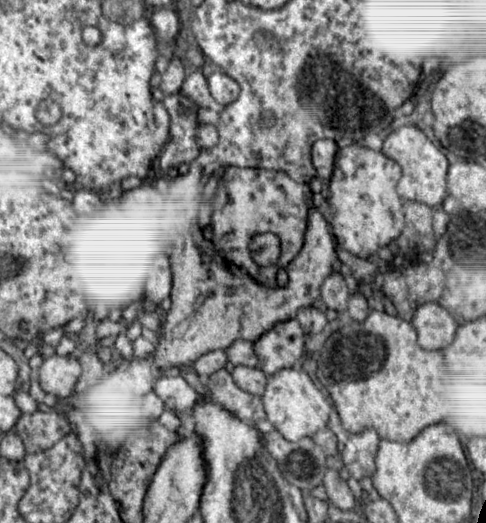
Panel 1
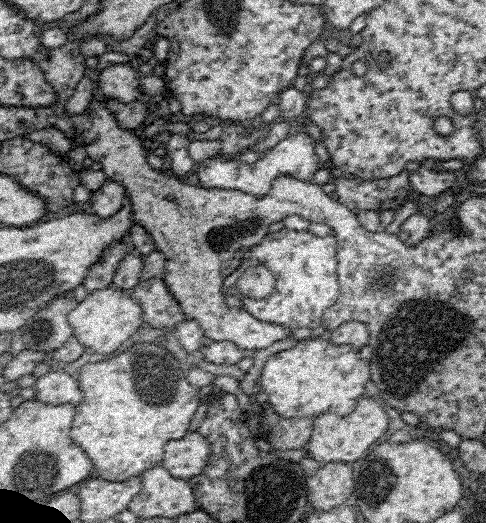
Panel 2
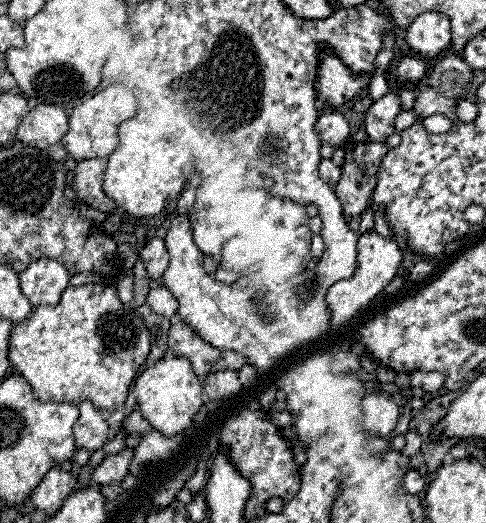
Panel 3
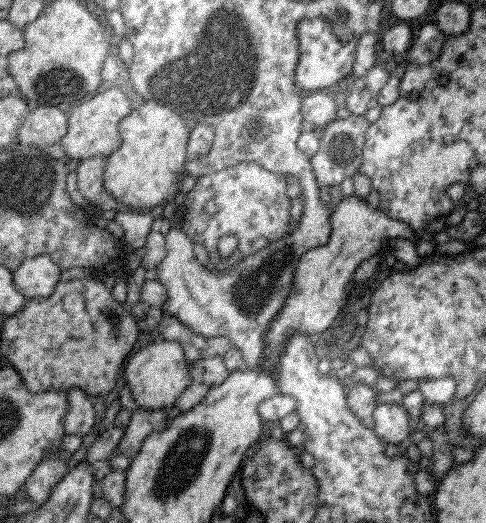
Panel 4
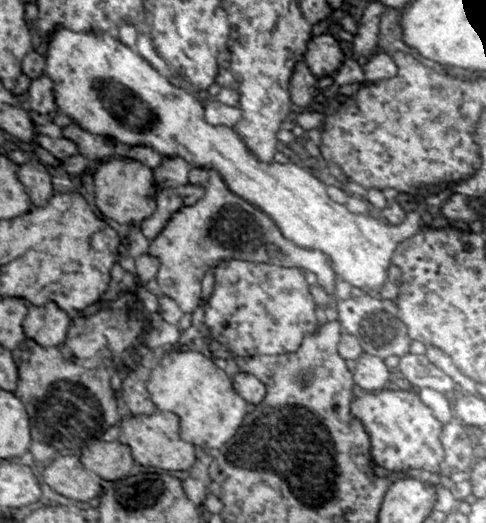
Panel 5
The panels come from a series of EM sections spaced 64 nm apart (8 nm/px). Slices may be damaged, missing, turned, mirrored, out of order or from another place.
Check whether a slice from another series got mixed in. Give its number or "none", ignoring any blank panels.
none

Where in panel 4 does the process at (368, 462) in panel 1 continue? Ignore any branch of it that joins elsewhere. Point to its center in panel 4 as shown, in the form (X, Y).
(79, 420)

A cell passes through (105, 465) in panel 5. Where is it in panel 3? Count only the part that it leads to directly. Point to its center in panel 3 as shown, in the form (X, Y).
(44, 126)

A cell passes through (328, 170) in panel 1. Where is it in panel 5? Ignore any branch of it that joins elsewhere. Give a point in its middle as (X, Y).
(250, 389)

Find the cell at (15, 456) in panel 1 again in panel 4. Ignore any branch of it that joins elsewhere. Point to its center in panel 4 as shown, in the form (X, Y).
(424, 485)

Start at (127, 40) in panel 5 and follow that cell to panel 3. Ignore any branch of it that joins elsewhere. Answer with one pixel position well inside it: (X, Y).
(196, 512)

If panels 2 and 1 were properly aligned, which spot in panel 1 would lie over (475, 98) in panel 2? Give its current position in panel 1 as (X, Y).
(91, 22)

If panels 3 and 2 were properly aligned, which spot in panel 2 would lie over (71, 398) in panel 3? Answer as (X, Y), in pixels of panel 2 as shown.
(82, 412)

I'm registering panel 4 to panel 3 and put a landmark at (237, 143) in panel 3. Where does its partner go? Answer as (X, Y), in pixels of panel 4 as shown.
(224, 122)

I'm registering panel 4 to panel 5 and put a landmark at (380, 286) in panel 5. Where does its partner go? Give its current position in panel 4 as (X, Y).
(360, 188)

